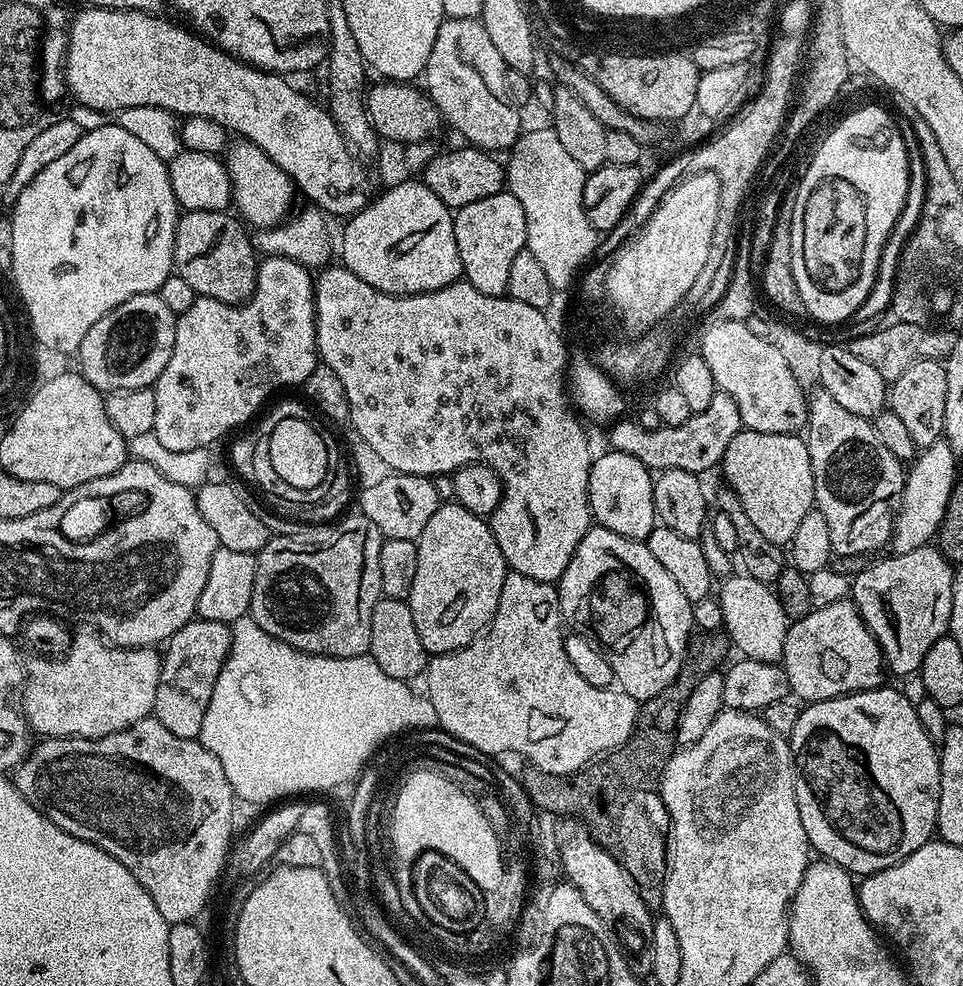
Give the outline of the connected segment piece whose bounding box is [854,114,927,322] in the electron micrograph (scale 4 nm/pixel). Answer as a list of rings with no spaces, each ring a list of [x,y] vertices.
[[[904,114],[895,117],[898,130],[902,133],[902,142],[908,151],[908,189],[906,190],[906,198],[902,210],[898,214],[898,218],[894,222],[894,226],[890,230],[890,234],[884,243],[882,258],[878,264],[878,274],[874,280],[874,286],[870,290],[870,294],[866,294],[866,298],[862,302],[862,306],[858,306],[854,320],[856,322],[866,322],[868,318],[878,319],[891,303],[894,297],[895,280],[898,278],[899,260],[902,258],[903,247],[906,246],[908,239],[914,234],[915,227],[922,218],[923,203],[926,202],[927,190],[927,170],[924,165],[922,148],[918,142],[918,135],[914,132],[914,126]]]

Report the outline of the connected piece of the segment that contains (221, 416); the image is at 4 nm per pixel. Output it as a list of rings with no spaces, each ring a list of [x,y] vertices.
[[[265,255],[256,266],[256,289],[252,291],[252,297],[243,304],[223,304],[214,298],[197,296],[194,306],[190,310],[179,313],[176,318],[174,330],[174,350],[170,354],[170,362],[166,362],[166,370],[157,378],[154,385],[154,402],[158,402],[158,411],[154,414],[154,426],[152,433],[157,436],[161,445],[167,450],[188,451],[197,448],[208,448],[215,440],[223,438],[227,432],[235,430],[239,424],[244,424],[264,404],[264,399],[275,388],[288,388],[291,384],[303,385],[304,380],[318,365],[318,353],[316,351],[316,303],[314,302],[314,276],[307,267],[298,261],[288,257]]]

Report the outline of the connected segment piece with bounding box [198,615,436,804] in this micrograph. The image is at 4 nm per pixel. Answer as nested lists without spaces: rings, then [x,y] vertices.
[[[251,615],[238,618],[230,626],[232,630],[232,645],[230,654],[224,660],[222,670],[218,674],[218,682],[214,682],[214,694],[210,694],[210,706],[206,706],[206,718],[202,718],[202,730],[198,737],[201,744],[222,762],[222,770],[230,782],[233,793],[244,800],[253,800],[256,804],[264,804],[267,800],[276,800],[279,796],[292,798],[295,792],[320,792],[323,788],[336,788],[339,784],[355,781],[366,767],[366,762],[377,755],[378,749],[389,743],[393,738],[407,733],[409,730],[433,727],[436,724],[434,706],[428,701],[427,695],[414,692],[405,681],[390,678],[385,674],[382,666],[374,662],[371,655],[365,654],[354,658],[334,658],[333,656],[312,656],[309,652],[298,650],[262,630],[258,622],[252,620]]]

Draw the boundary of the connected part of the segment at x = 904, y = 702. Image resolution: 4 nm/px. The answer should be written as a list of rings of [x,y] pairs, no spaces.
[[[889,686],[871,688],[865,692],[852,692],[848,696],[835,696],[832,700],[817,700],[801,707],[800,717],[794,726],[790,737],[792,759],[796,762],[796,797],[798,798],[798,814],[802,818],[802,830],[806,830],[806,838],[813,853],[819,854],[825,860],[842,866],[853,877],[863,878],[871,872],[886,870],[902,858],[914,854],[936,832],[936,815],[938,814],[938,794],[940,793],[940,753],[937,741],[922,730],[922,722],[918,722],[916,705],[911,704],[903,691],[896,692]]]

